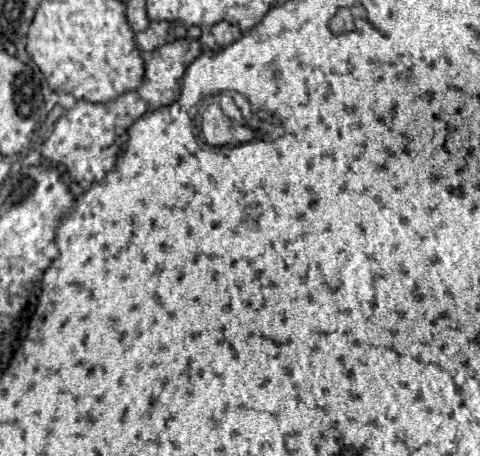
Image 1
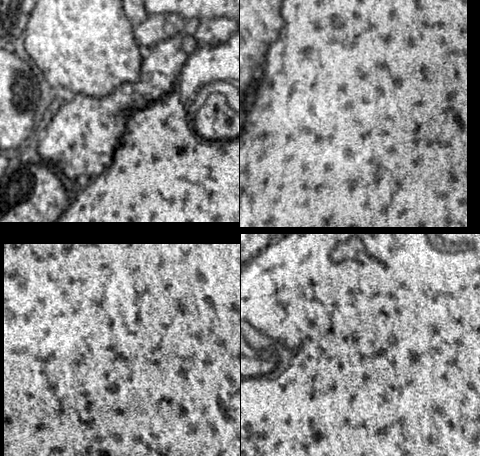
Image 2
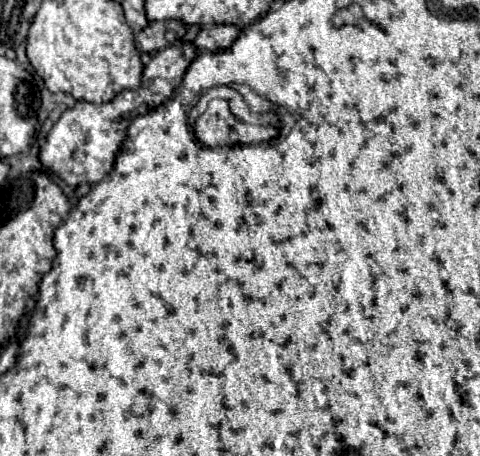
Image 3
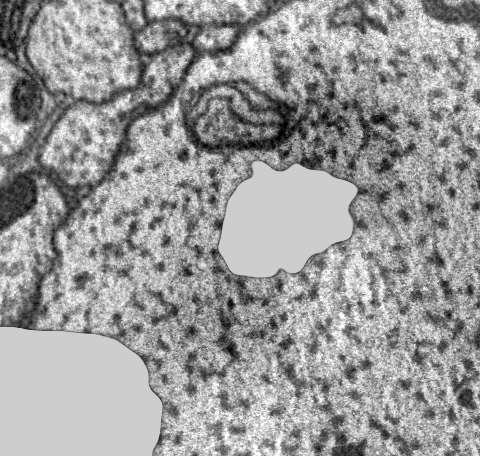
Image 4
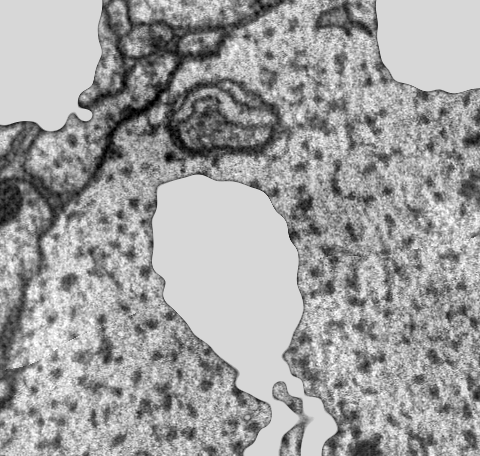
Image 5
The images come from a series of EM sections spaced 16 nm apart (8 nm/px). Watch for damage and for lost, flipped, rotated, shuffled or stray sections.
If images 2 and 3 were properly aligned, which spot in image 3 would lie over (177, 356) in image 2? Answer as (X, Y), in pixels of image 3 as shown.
(413, 340)

